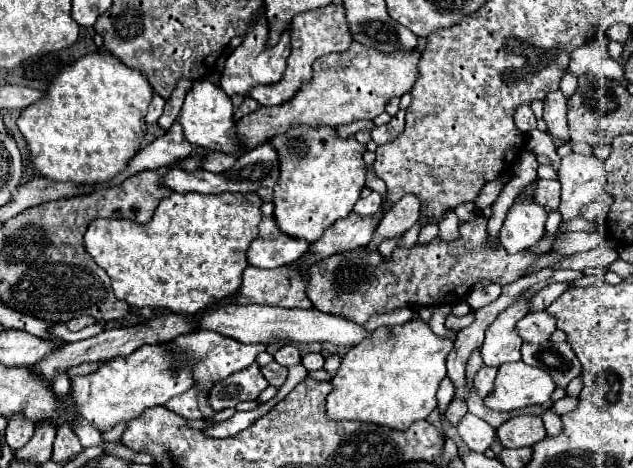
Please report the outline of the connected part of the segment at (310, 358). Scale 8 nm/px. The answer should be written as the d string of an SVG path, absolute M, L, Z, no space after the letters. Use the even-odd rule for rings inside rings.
M307 352L307 354L303 354L301 362L303 362L303 366L305 366L307 370L321 370L325 358L323 358L319 352Z

